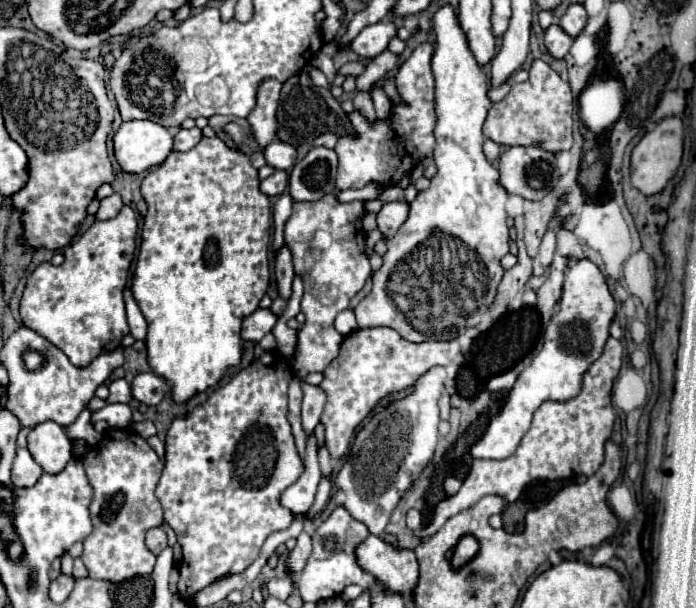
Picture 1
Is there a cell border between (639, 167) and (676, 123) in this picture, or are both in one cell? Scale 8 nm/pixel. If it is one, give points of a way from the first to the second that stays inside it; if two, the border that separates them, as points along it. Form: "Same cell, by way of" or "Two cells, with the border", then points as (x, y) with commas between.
Same cell, by way of (671, 144)

